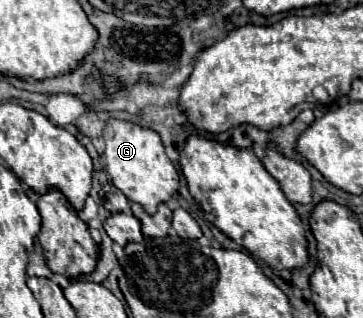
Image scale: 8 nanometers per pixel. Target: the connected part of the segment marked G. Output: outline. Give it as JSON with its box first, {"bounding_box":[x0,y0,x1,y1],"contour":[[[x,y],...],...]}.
{"bounding_box":[104,119,178,215],"contour":[[[110,119],[104,127],[106,141],[106,171],[112,177],[116,189],[120,189],[128,201],[142,205],[152,215],[160,203],[166,203],[178,191],[178,171],[164,153],[160,135],[148,127]]]}

